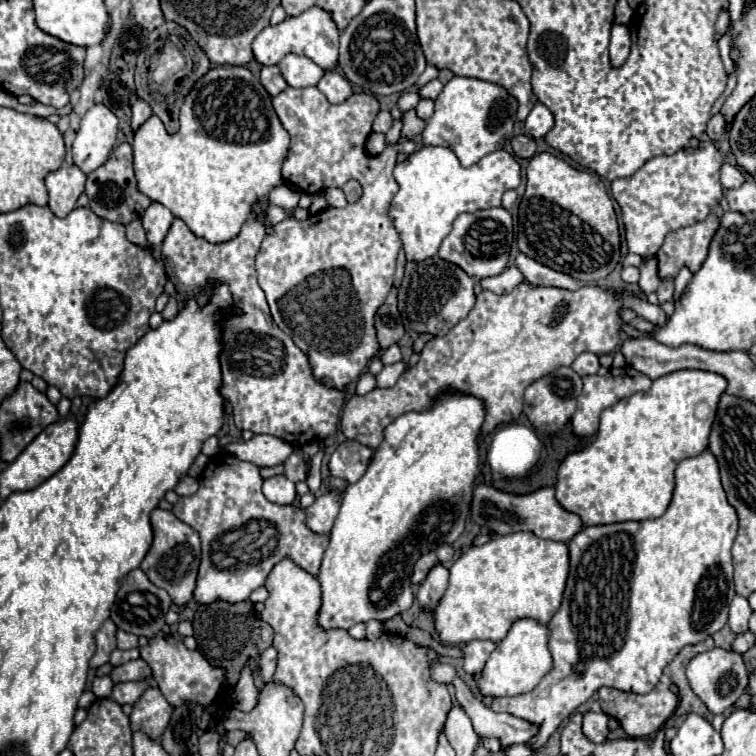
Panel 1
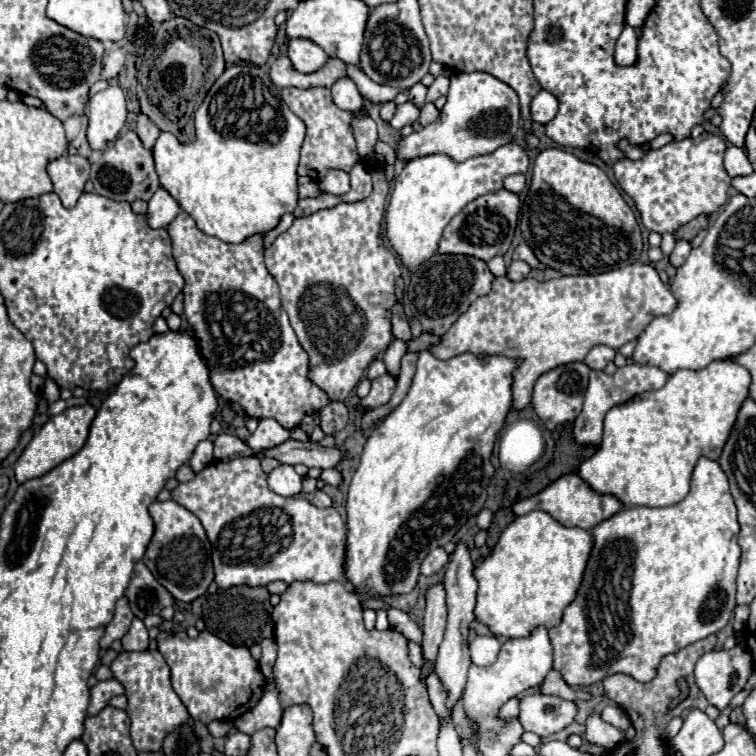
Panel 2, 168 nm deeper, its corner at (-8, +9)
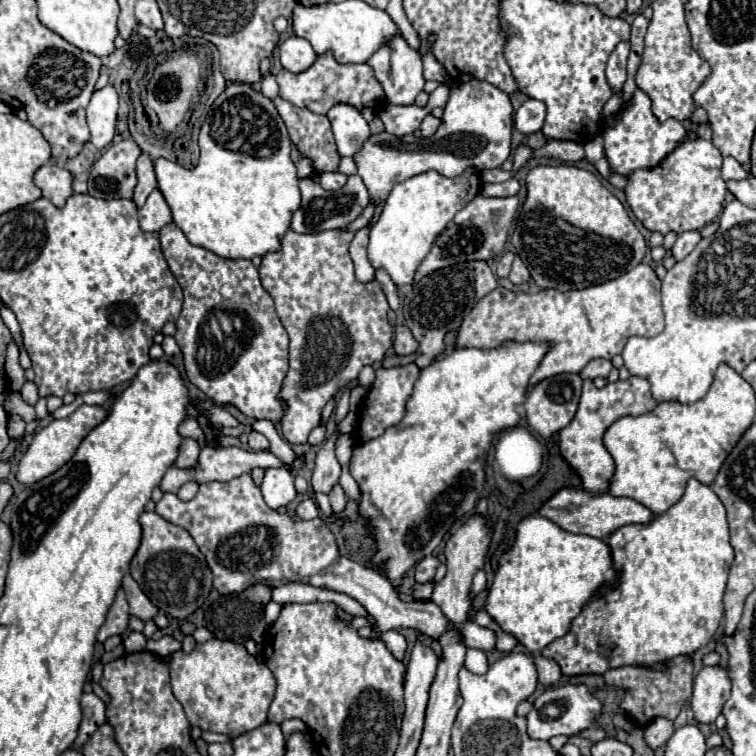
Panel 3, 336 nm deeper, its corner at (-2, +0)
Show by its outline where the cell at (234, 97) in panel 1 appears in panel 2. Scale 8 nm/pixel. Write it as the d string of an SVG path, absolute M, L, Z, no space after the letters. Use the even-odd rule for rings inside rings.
M228 65L224 75L212 85L212 89L208 91L204 103L200 105L200 109L196 111L196 141L194 143L178 143L176 137L172 133L160 133L154 149L152 149L152 155L154 155L154 163L156 163L156 173L160 177L160 185L180 203L180 207L198 223L198 229L206 235L212 235L212 237L218 237L226 243L242 243L246 241L248 237L252 235L266 235L270 229L274 229L278 223L280 223L280 217L284 213L292 213L298 205L298 155L300 155L300 147L302 147L302 141L304 141L304 133L306 133L306 127L304 123L288 109L288 105L282 101L280 97L280 89L270 81L270 75L264 67L256 67L256 65Z

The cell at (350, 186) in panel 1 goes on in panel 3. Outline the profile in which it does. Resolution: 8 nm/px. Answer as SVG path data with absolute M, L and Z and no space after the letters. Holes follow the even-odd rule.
M358 174L348 176L346 186L340 188L338 192L328 192L318 182L314 182L312 178L304 178L304 180L300 180L300 192L302 192L302 204L294 212L290 228L294 232L304 232L304 234L342 228L348 222L352 222L356 216L360 216L362 210L366 208L366 204L370 202L368 190L366 190L366 186L364 186L364 182L362 182L362 178Z

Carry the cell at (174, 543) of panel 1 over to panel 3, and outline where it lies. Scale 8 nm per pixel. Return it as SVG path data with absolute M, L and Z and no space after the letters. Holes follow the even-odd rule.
M142 512L140 524L142 544L130 564L130 574L140 584L144 594L154 602L154 606L178 620L184 620L212 590L212 572L206 558L184 528L164 520L156 512Z

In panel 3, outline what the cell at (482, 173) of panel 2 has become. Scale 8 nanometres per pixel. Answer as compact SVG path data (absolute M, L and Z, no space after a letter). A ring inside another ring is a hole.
M466 168L466 172L456 178L446 178L434 170L428 170L394 186L386 198L380 220L370 230L368 260L372 266L382 266L396 286L412 284L414 274L430 252L436 236L446 228L456 212L480 194L480 188L480 172L476 168Z

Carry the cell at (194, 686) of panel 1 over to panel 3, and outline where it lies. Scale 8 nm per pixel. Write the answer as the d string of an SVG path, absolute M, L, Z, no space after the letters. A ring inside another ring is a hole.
M212 638L212 640L206 640L204 644L196 644L196 648L190 654L186 654L182 650L170 654L168 668L170 668L172 692L178 698L178 702L182 704L190 726L198 726L200 730L220 732L220 734L228 734L228 736L238 736L238 734L254 730L266 722L266 714L268 714L270 702L276 692L276 680L274 680L272 672L268 670L268 666L258 664L256 658L250 656L242 644Z

